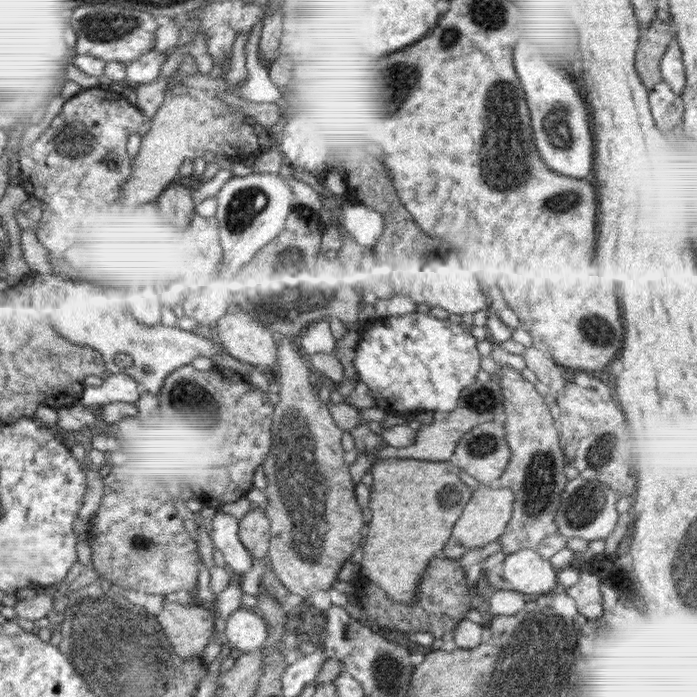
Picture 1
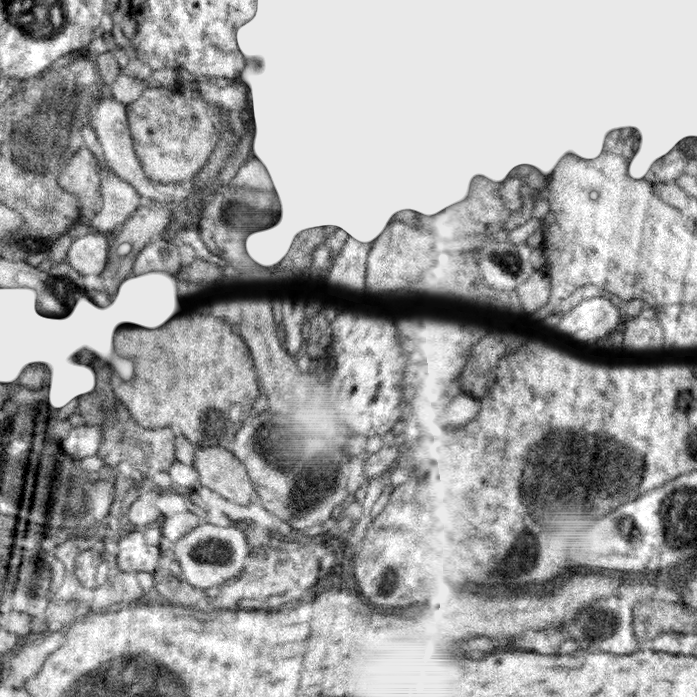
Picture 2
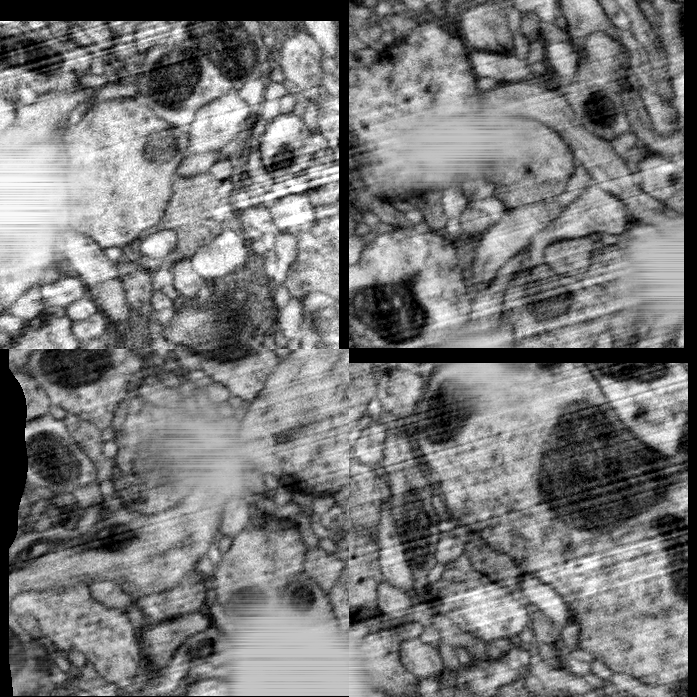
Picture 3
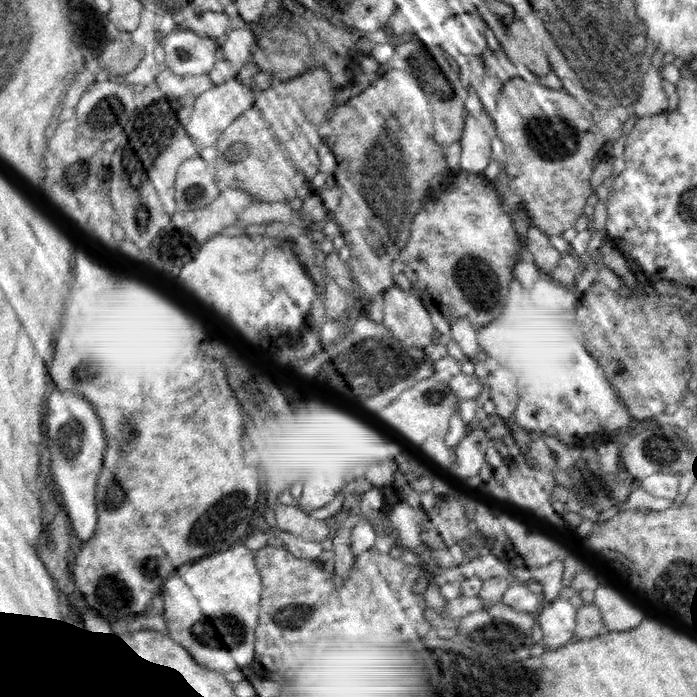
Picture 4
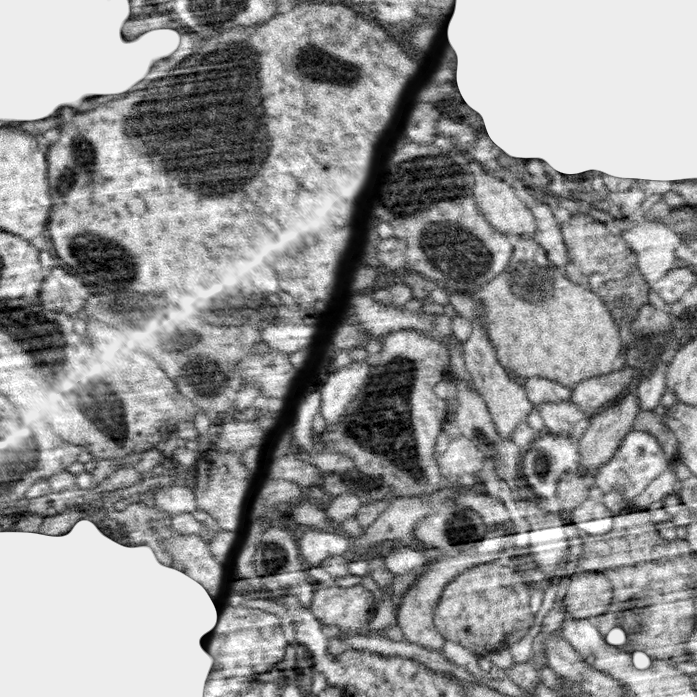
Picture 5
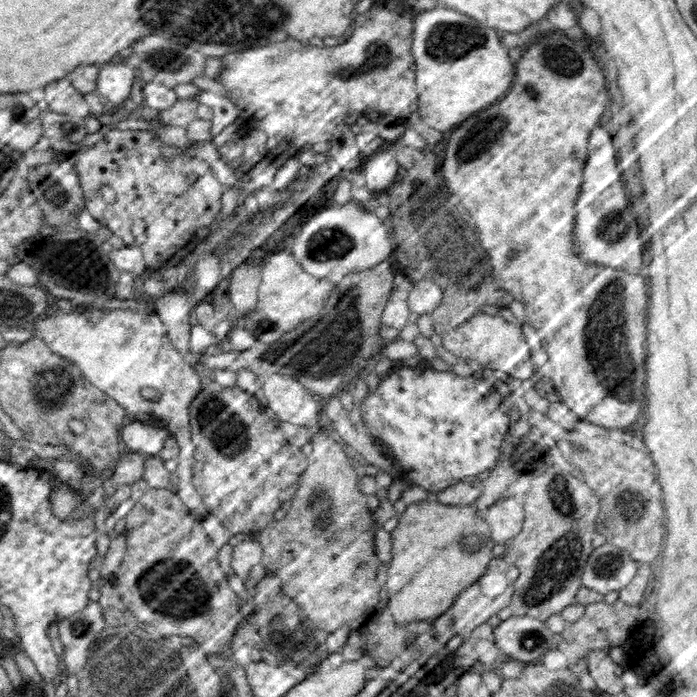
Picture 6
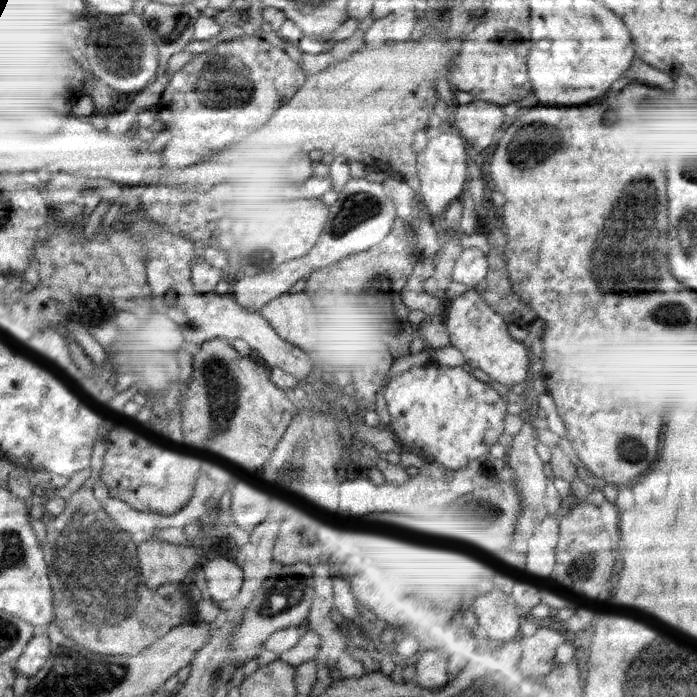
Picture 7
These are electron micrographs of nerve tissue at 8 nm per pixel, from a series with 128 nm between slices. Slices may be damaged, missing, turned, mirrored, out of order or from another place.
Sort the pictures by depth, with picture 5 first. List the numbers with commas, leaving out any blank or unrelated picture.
5, 3, 2, 7, 1, 4, 6

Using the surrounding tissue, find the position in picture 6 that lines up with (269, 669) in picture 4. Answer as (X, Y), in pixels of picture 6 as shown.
(402, 8)

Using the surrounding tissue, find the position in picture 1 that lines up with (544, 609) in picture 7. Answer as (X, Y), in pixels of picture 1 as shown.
(576, 554)

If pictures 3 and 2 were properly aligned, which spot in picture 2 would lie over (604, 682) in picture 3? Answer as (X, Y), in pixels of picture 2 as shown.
(362, 519)

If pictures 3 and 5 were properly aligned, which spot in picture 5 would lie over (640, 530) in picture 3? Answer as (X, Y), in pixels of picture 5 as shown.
(281, 105)

